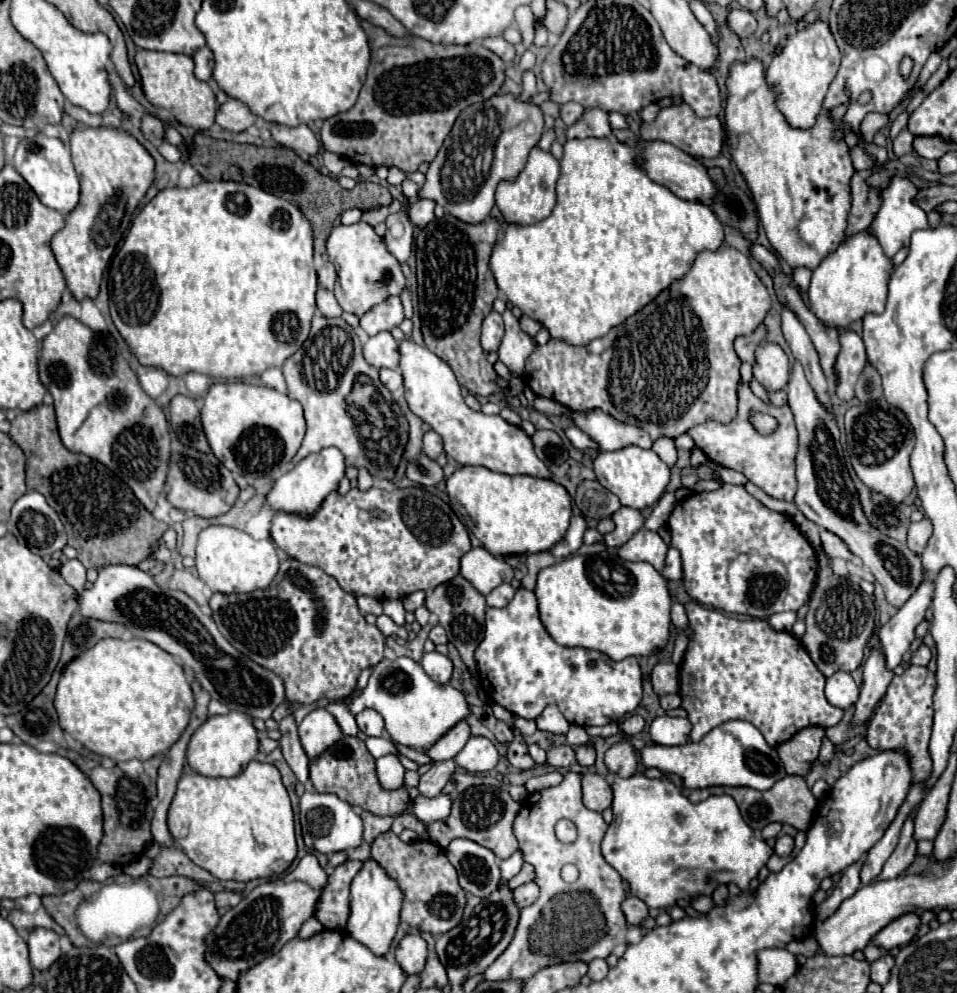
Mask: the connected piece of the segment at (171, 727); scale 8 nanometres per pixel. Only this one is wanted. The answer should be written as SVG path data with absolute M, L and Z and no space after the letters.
M105 638L91 650L81 652L75 660L71 660L71 664L65 666L57 686L55 708L61 728L79 740L87 750L109 756L115 762L125 762L131 758L149 760L155 754L169 750L187 728L189 716L195 708L195 698L183 666L177 664L169 652L141 638L127 642Z

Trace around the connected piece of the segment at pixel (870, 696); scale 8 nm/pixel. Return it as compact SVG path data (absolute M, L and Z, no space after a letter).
M875 648L863 666L863 686L861 686L861 696L855 704L855 714L851 718L853 726L865 724L869 720L877 702L885 696L891 678L893 678L893 672L885 668L883 656L879 648Z

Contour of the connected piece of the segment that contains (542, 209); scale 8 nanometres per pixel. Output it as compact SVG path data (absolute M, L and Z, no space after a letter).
M535 146L529 152L529 160L527 160L523 172L517 176L517 180L501 182L497 186L495 202L497 202L497 208L501 210L505 222L527 226L527 224L535 224L535 222L541 222L543 218L547 218L555 206L557 178L559 178L559 162L549 152L543 152Z

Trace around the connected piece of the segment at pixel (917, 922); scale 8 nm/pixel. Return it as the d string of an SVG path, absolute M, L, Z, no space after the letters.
M909 912L887 924L875 938L873 942L881 948L895 948L895 946L907 946L919 932L921 926L921 914L919 912Z

